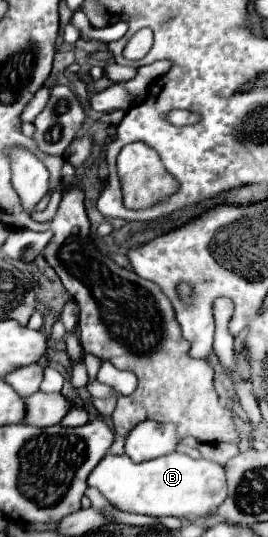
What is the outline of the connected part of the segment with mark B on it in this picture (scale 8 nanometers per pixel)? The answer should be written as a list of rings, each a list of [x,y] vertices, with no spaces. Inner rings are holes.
[[[106,454],[102,462],[90,472],[88,486],[100,490],[100,494],[116,508],[134,514],[148,516],[176,516],[176,518],[204,518],[212,516],[216,508],[226,500],[228,486],[224,468],[204,458],[190,458],[186,454],[166,454],[148,462],[132,462],[126,454]]]

